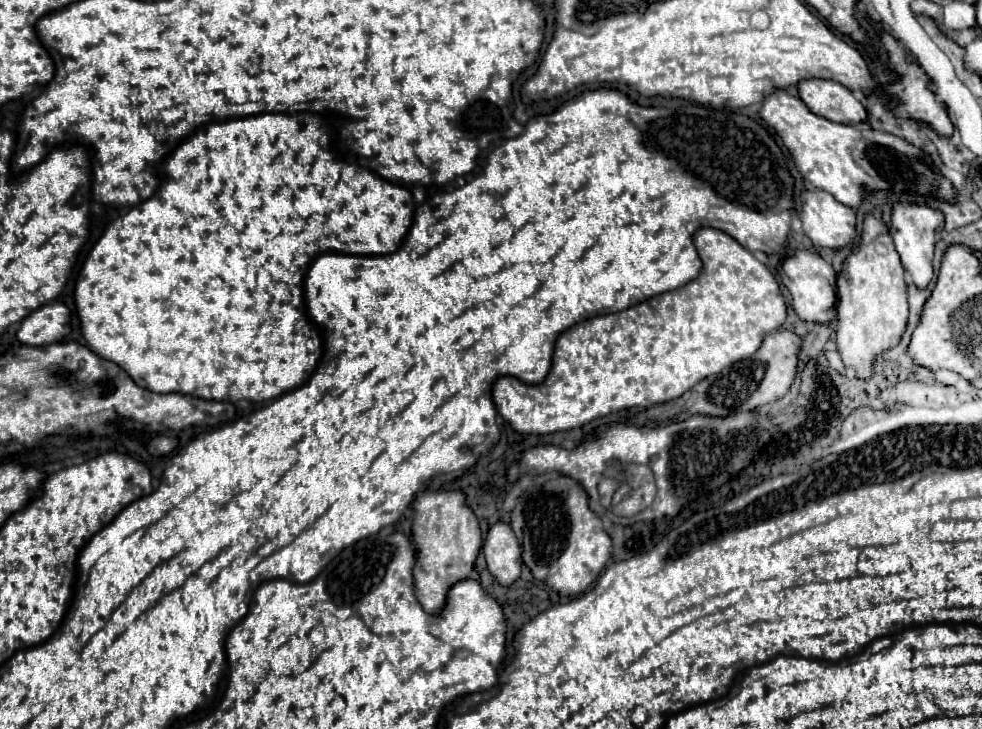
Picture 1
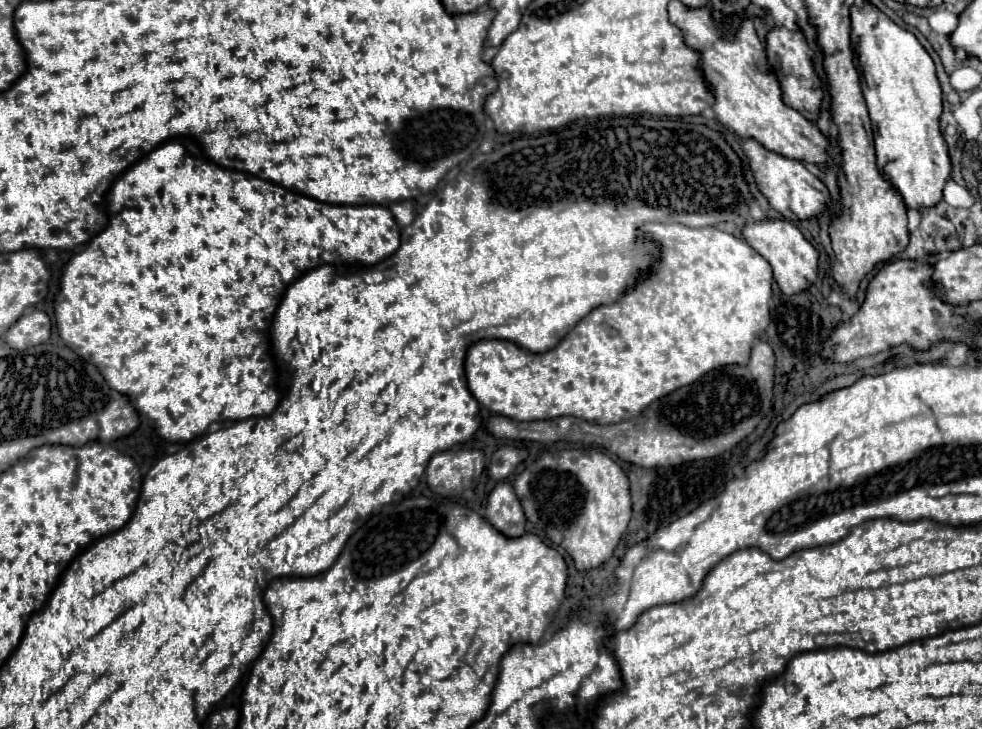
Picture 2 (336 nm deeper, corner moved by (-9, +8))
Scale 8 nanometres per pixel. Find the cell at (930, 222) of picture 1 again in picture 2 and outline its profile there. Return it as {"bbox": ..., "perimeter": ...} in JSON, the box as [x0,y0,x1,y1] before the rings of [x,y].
{"bbox":[850,4,952,210],"perimeter":[[[854,4],[850,8],[850,20],[856,42],[854,66],[860,72],[862,92],[874,124],[877,167],[908,208],[922,210],[936,206],[952,176],[952,162],[948,144],[940,132],[942,88],[934,62],[912,32],[894,24],[874,4]]]}

